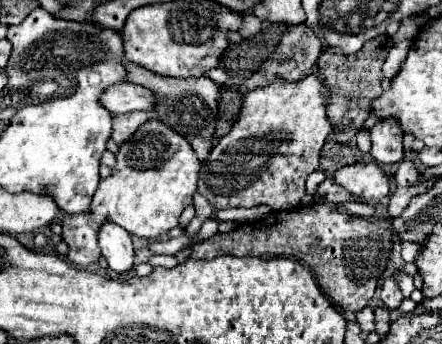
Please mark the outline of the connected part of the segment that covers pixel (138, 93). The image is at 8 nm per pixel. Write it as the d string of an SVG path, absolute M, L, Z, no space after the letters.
M124 81L124 83L108 87L102 93L102 105L114 115L130 113L130 111L136 111L136 109L154 111L154 107L158 105L158 97L156 97L154 91L150 91L142 85Z

